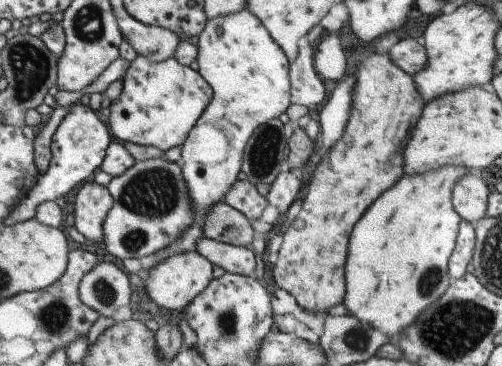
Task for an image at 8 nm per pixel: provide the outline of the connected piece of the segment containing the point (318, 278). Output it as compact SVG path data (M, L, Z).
M371 53L357 67L345 133L313 171L303 207L283 233L273 270L276 285L291 293L303 309L318 315L344 301L343 269L353 225L375 197L403 175L403 151L424 105L411 75L401 71L389 53Z

